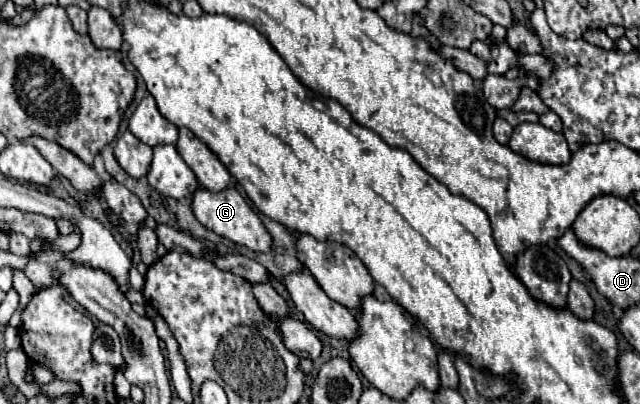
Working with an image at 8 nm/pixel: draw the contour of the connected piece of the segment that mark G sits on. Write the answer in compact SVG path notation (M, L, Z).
M197 188L193 194L193 214L195 218L209 230L213 230L219 236L225 236L241 246L247 246L255 252L267 252L267 248L271 246L271 238L267 236L267 230L263 228L263 222L259 220L259 216L251 210L251 206L245 202L245 198L233 188L225 188L221 192L211 192L205 188Z

